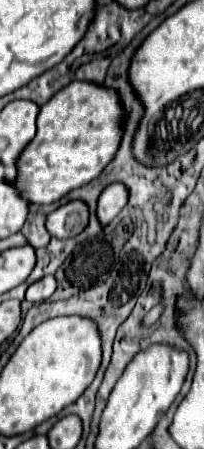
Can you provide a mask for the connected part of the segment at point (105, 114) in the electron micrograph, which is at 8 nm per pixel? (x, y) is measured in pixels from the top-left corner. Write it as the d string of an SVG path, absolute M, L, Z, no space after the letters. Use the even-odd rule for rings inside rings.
M69 83L63 87L55 99L49 99L41 107L37 135L17 161L17 187L23 197L35 205L49 205L93 181L115 157L125 121L127 109L115 89L95 83Z

